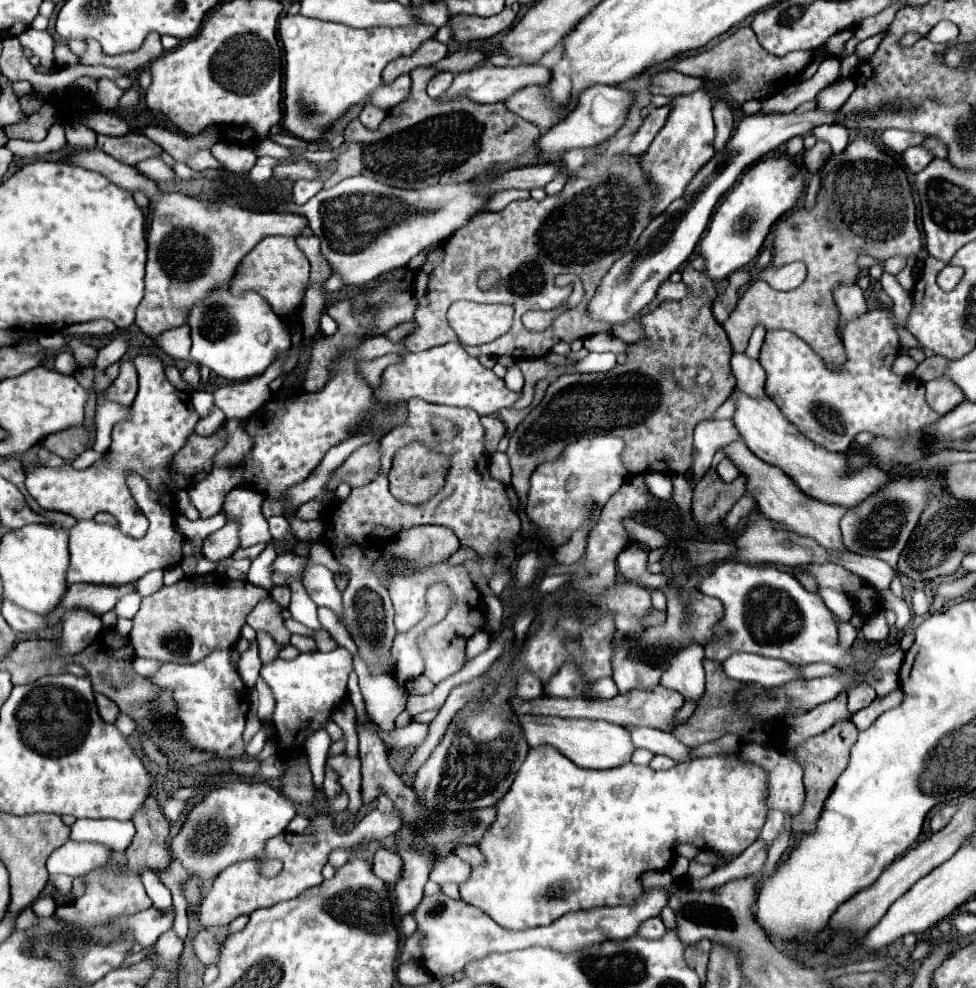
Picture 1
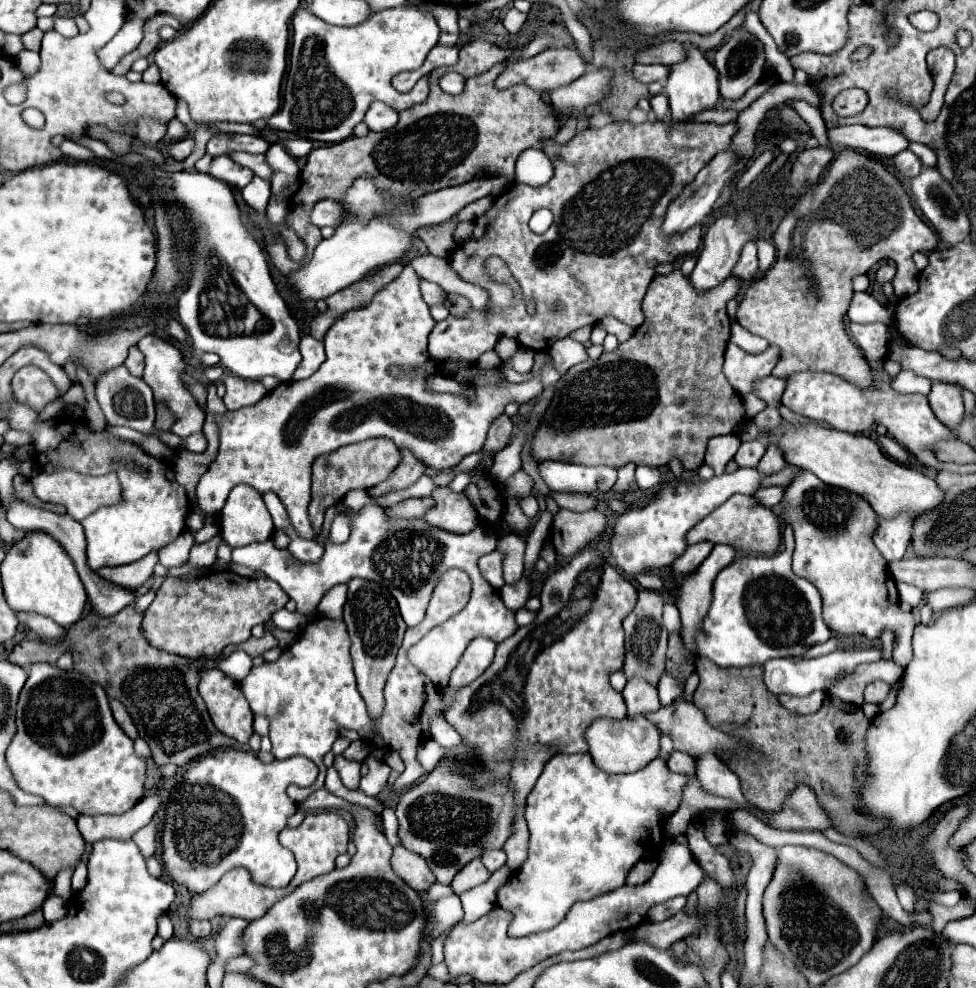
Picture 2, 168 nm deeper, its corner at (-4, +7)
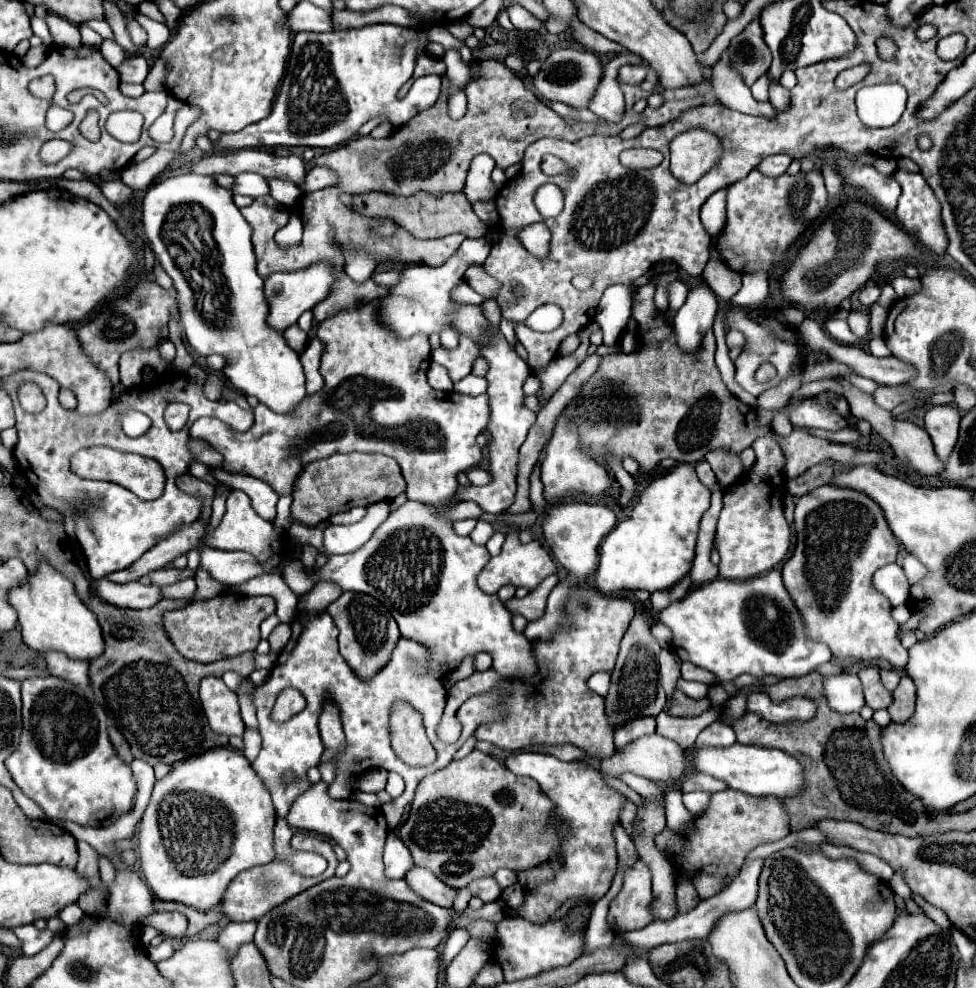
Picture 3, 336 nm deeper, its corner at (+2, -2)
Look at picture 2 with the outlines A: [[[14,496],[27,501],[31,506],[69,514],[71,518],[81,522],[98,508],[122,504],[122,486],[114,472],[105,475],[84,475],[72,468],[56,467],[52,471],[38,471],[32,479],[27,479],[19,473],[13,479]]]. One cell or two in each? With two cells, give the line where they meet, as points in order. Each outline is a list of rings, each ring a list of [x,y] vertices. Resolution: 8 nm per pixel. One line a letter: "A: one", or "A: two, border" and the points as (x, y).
A: two, border (30, 479), (34, 493), (42, 501), (61, 504), (66, 512)

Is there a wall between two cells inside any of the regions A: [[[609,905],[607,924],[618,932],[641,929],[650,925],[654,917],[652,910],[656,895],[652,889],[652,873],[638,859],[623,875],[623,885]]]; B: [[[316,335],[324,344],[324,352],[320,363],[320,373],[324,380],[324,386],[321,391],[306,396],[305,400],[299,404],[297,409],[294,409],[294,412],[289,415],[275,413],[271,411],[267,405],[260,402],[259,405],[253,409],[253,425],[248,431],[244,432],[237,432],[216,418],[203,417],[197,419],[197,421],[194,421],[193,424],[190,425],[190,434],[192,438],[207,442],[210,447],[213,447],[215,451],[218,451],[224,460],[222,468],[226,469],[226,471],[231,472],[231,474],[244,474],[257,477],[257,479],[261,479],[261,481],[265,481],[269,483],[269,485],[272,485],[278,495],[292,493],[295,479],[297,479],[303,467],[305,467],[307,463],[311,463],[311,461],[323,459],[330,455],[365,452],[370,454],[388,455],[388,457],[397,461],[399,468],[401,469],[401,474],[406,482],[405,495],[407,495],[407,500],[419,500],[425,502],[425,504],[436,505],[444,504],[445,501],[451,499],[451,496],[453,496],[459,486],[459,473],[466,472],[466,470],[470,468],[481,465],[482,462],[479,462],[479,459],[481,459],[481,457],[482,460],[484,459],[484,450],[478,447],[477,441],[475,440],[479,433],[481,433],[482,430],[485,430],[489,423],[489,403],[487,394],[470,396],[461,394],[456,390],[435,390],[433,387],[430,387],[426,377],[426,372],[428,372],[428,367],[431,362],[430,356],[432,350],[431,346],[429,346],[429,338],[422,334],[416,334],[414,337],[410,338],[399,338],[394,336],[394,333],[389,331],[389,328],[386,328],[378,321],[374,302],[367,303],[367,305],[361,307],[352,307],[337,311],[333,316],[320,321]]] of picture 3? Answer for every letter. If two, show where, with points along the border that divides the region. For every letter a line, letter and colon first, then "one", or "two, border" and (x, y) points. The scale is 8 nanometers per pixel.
A: one
B: one

